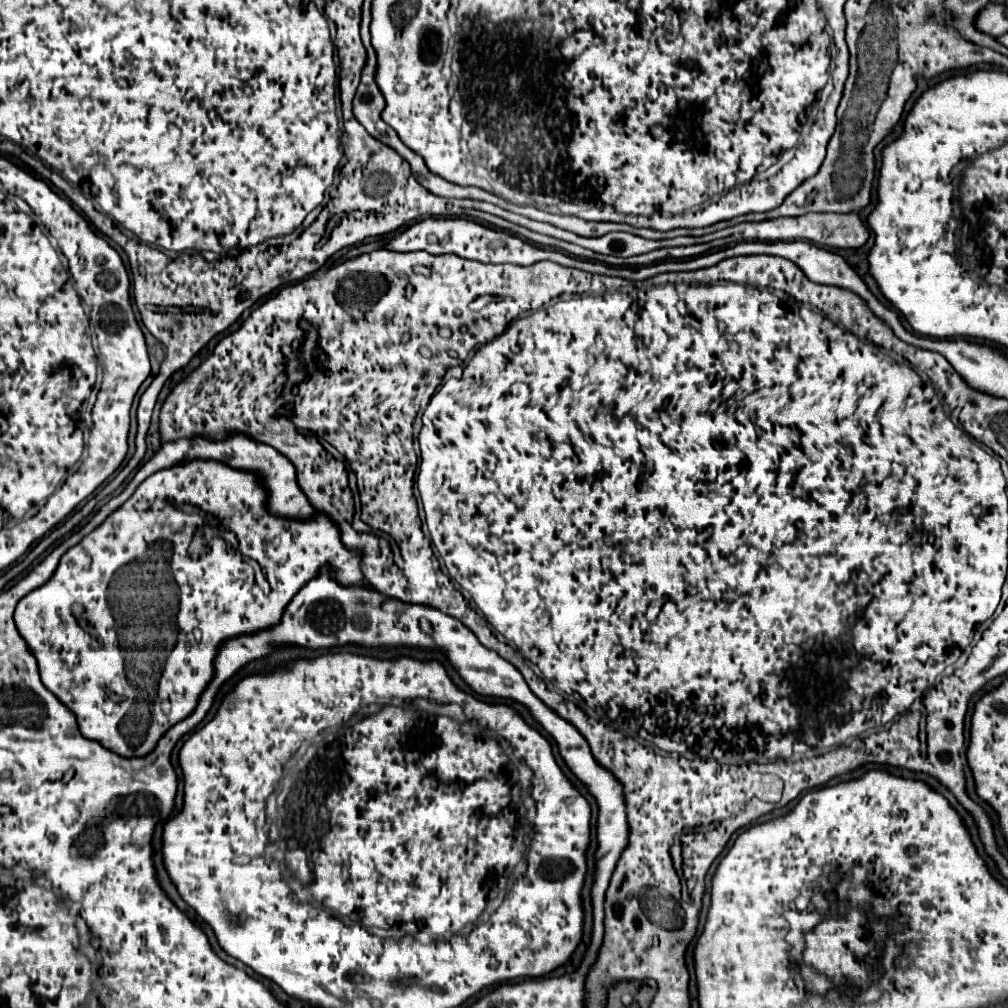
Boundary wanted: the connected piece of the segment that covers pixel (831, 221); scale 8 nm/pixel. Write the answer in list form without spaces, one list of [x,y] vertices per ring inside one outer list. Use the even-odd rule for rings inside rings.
[[[807,212],[803,216],[787,216],[787,218],[775,218],[775,220],[765,220],[761,222],[745,222],[725,228],[709,234],[709,250],[727,246],[733,240],[733,236],[740,241],[759,240],[759,242],[779,242],[779,240],[809,240],[819,246],[829,246],[829,248],[859,248],[867,242],[869,232],[865,224],[861,222],[859,214],[849,212],[849,214],[817,214],[817,212]],[[721,238],[721,240],[716,240]],[[713,241],[713,246],[711,246]]]

